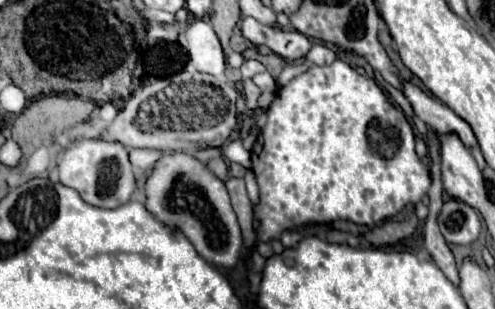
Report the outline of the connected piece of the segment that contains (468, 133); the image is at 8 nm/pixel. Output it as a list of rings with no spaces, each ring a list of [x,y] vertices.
[[[404,82],[404,94],[406,94],[408,102],[412,104],[414,112],[418,114],[418,118],[422,122],[426,122],[428,126],[432,126],[436,132],[440,132],[440,134],[456,132],[466,148],[472,150],[478,146],[478,140],[476,140],[470,124],[466,120],[462,120],[454,110],[450,110],[442,102],[426,96],[422,90],[418,90],[410,82]]]

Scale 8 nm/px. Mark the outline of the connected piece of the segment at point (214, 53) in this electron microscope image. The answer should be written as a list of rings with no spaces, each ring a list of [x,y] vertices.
[[[194,20],[186,30],[186,42],[188,42],[188,52],[192,56],[194,68],[198,72],[206,72],[212,76],[220,76],[224,72],[222,46],[208,22]]]

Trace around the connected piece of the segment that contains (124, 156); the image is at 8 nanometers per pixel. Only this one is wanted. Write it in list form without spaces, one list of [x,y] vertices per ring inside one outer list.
[[[80,140],[60,156],[58,170],[60,182],[68,188],[74,188],[82,200],[92,206],[118,208],[126,204],[136,192],[136,178],[128,162],[128,150],[118,142]]]

